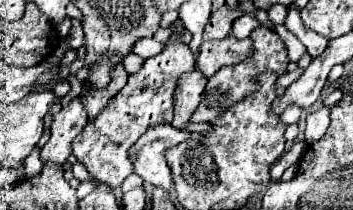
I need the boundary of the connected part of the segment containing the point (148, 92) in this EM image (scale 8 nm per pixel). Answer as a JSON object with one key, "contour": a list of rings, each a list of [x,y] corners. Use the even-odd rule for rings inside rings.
{"contour":[[[178,18],[172,28],[174,32],[166,40],[164,50],[148,58],[136,74],[130,74],[126,86],[114,96],[112,102],[106,104],[104,112],[100,112],[96,120],[88,120],[84,132],[80,132],[80,136],[76,136],[72,142],[74,156],[78,158],[78,162],[82,162],[94,178],[110,184],[112,188],[118,188],[122,180],[134,172],[132,160],[128,156],[132,144],[136,144],[136,140],[148,128],[172,122],[172,96],[176,90],[176,80],[180,80],[184,72],[192,72],[192,68],[196,68],[196,58],[192,50],[188,48],[188,44],[182,42],[182,20]]]}

